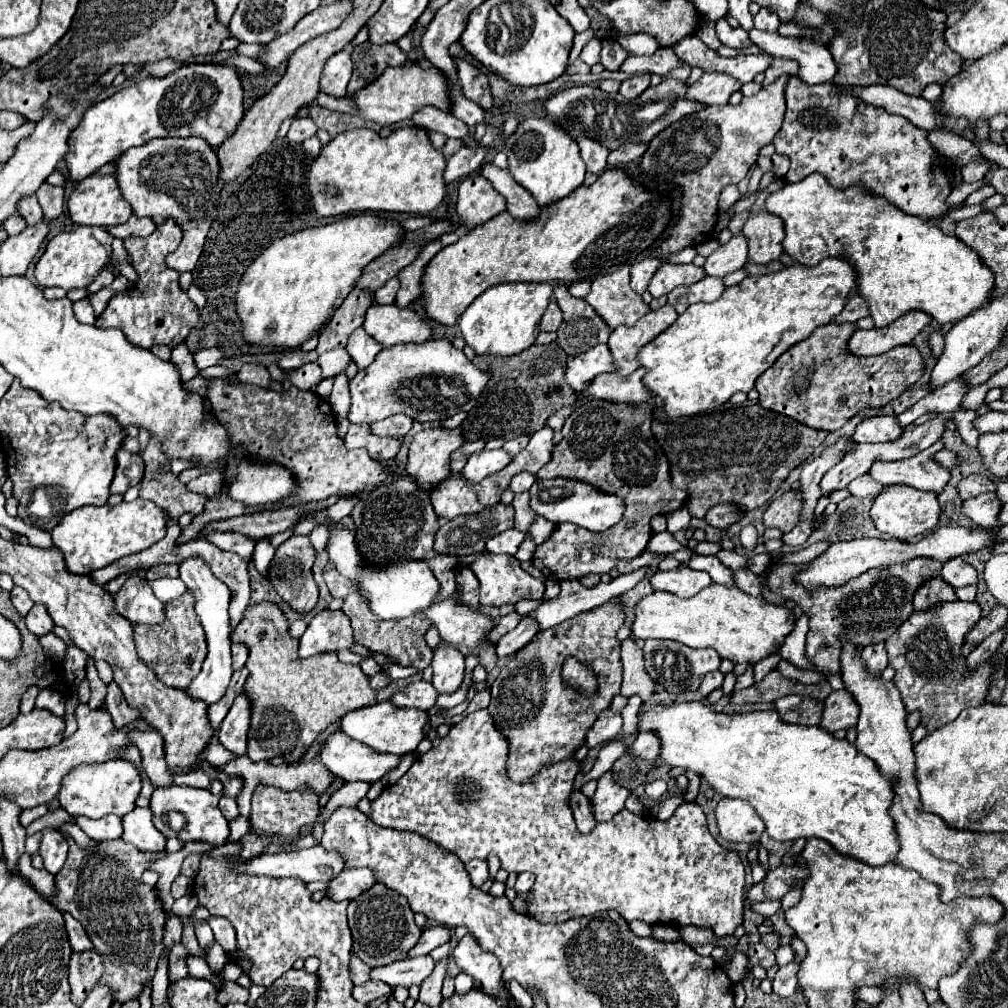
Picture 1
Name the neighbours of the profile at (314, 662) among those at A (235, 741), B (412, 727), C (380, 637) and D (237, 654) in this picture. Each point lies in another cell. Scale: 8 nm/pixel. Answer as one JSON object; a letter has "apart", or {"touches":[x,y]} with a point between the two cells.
{"A":{"touches":[250,719]},"B":{"touches":[354,710]},"C":"apart","D":{"touches":[246,647]}}

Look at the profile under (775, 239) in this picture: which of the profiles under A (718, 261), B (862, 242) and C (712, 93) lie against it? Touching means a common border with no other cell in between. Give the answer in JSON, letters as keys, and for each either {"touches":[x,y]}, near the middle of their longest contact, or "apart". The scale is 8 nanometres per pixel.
{"A":{"touches":[747,245]},"B":{"touches":[783,226]},"C":"apart"}

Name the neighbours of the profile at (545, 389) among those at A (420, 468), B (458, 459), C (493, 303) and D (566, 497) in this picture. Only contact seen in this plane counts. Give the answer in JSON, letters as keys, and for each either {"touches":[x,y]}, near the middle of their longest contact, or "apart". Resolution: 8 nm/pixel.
{"A":{"touches":[463,433]},"B":{"touches":[476,440]},"C":{"touches":[505,355]},"D":"apart"}

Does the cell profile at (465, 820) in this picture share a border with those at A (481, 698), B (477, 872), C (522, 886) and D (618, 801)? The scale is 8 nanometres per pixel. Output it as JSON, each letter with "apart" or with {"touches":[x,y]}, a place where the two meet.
{"A":{"touches":[471,713]},"B":{"touches":[473,859]},"C":{"touches":[533,876]},"D":{"touches":[612,816]}}

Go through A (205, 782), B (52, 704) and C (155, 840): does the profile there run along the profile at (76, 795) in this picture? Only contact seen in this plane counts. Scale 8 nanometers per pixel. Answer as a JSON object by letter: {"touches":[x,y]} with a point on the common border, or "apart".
{"A":"apart","B":"apart","C":{"touches":[128,813]}}

